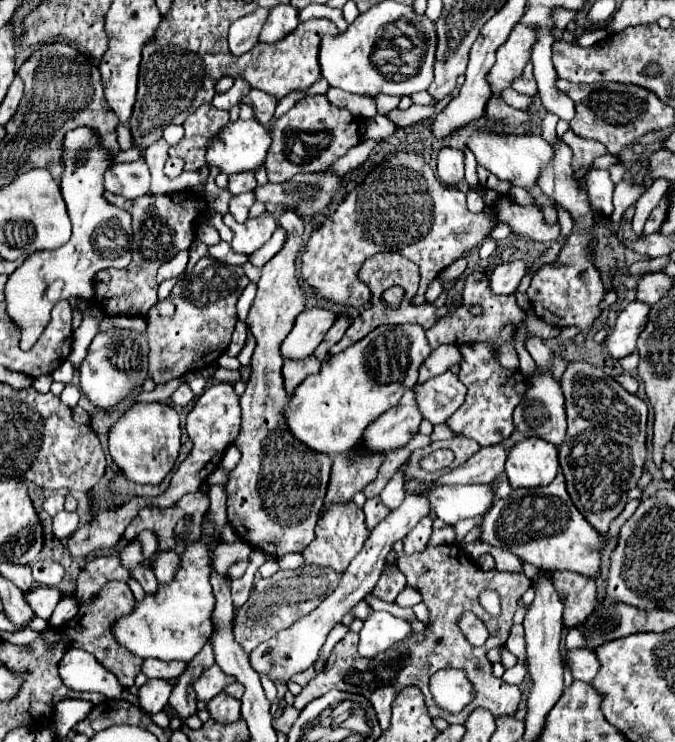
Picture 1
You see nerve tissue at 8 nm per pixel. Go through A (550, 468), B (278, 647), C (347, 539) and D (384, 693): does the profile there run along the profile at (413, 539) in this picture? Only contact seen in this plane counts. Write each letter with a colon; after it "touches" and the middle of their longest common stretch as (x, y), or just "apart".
A: apart
B: touches (415, 525)
C: apart
D: touches (416, 553)

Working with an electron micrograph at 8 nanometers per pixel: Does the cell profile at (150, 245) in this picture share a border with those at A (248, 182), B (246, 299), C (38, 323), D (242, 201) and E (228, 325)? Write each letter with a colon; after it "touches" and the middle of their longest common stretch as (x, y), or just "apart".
A: apart
B: apart
C: touches (131, 244)
D: apart
E: touches (150, 307)

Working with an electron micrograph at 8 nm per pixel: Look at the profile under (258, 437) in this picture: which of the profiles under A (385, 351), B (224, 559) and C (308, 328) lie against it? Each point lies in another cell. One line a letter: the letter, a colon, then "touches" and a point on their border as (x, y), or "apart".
A: touches (293, 435)
B: touches (247, 543)
C: touches (288, 333)

